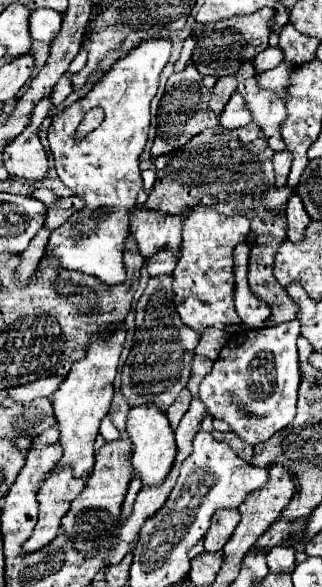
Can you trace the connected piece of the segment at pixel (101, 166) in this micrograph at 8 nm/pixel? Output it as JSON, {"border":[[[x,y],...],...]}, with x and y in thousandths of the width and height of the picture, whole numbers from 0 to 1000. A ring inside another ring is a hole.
{"border":[[[519,66],[444,70],[419,87],[407,87],[394,97],[357,107],[357,114],[258,169],[165,196],[152,213],[152,250],[171,264],[177,298],[214,322],[227,322],[227,329],[264,346],[264,353],[227,363],[183,390],[158,394],[134,438],[177,441],[183,451],[202,458],[239,458],[270,468],[295,468],[339,486],[376,482],[388,475],[382,411],[401,394],[401,363],[425,353],[425,336],[444,325],[444,305],[432,295],[432,264],[457,244],[463,175],[488,158],[494,124],[512,114],[512,107],[519,107]],[[289,182],[320,186],[326,206],[314,206],[314,213],[289,227],[239,233],[239,216],[252,213],[252,203]]]}

